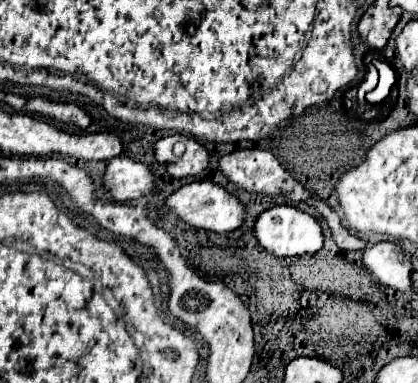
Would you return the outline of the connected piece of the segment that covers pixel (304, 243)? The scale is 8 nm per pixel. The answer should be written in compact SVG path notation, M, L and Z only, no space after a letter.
M280 205L280 207L272 207L268 211L264 211L254 225L254 235L258 239L258 243L278 255L278 257L290 257L290 255L314 255L316 251L322 249L324 245L324 235L322 235L322 225L318 219L314 219L312 215L296 209L296 207L288 207L288 205Z

